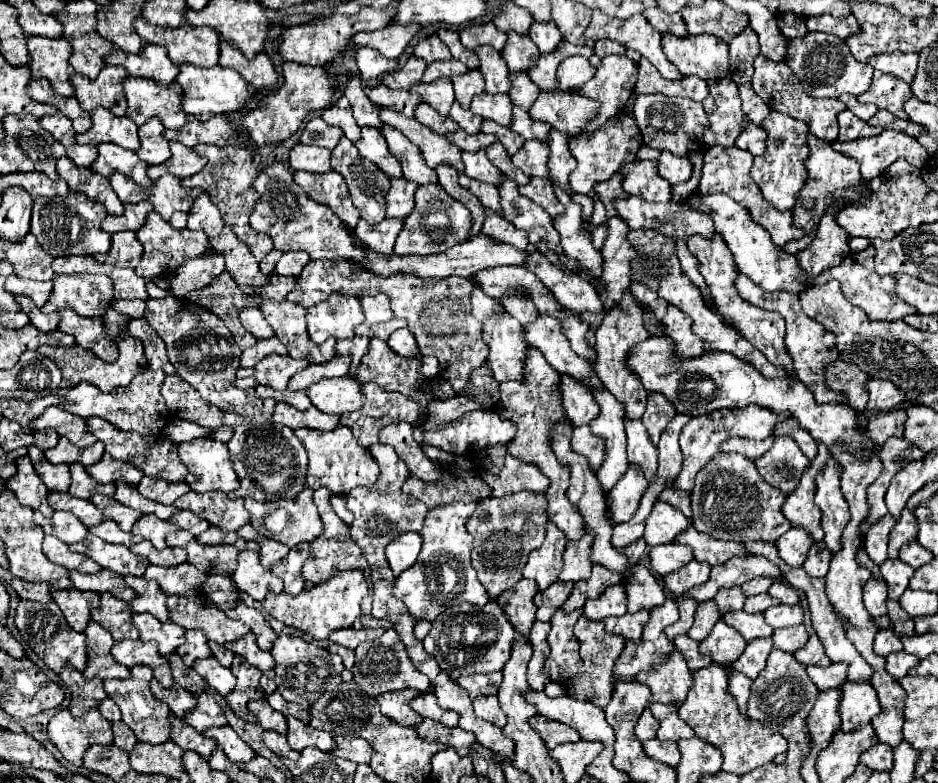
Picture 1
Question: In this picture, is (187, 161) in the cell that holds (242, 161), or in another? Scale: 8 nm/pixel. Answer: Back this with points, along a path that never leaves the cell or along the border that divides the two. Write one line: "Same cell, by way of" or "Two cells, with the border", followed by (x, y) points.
Two cells, with the border (180, 179), (189, 178), (206, 166), (205, 159), (198, 156), (193, 151), (193, 148)

